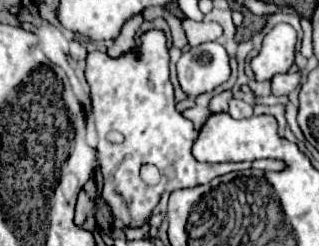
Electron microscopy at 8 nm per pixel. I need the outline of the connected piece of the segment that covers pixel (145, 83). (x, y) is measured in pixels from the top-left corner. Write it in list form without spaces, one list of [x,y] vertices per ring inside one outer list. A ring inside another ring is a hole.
[[[149,29],[141,33],[139,43],[135,49],[119,55],[119,57],[107,57],[103,51],[93,51],[87,55],[87,69],[85,69],[87,83],[91,87],[91,101],[93,101],[93,115],[95,115],[95,127],[99,135],[97,143],[97,155],[101,163],[101,171],[105,181],[115,183],[115,191],[125,199],[127,203],[127,215],[123,215],[123,223],[127,227],[139,227],[143,225],[145,219],[149,219],[151,209],[159,203],[161,193],[171,191],[173,185],[205,185],[211,179],[225,175],[229,171],[239,171],[239,169],[249,169],[257,167],[263,171],[279,171],[283,169],[281,161],[273,159],[261,159],[255,163],[199,163],[191,155],[191,145],[195,141],[195,129],[189,119],[185,119],[181,113],[177,113],[175,103],[173,103],[173,85],[169,81],[169,49],[167,49],[167,37],[165,31],[161,29]],[[111,133],[121,133],[123,141],[113,143]],[[141,163],[153,163],[159,173],[161,181],[157,185],[145,185],[139,177],[139,165]]]

